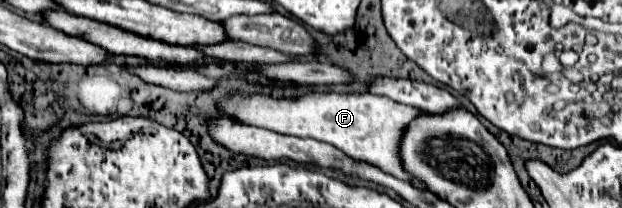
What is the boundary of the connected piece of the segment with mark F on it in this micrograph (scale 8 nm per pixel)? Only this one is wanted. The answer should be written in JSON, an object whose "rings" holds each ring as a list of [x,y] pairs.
{"rings":[[[308,93],[302,99],[274,99],[274,97],[232,97],[220,101],[220,109],[226,115],[236,117],[240,123],[264,127],[284,135],[296,137],[312,137],[324,143],[338,147],[342,153],[352,157],[354,161],[362,161],[378,167],[380,171],[412,183],[416,189],[426,191],[426,185],[418,181],[412,173],[404,171],[400,159],[400,143],[404,131],[412,123],[412,119],[424,115],[426,111],[396,103],[388,97],[380,95],[338,95],[338,93]]]}

